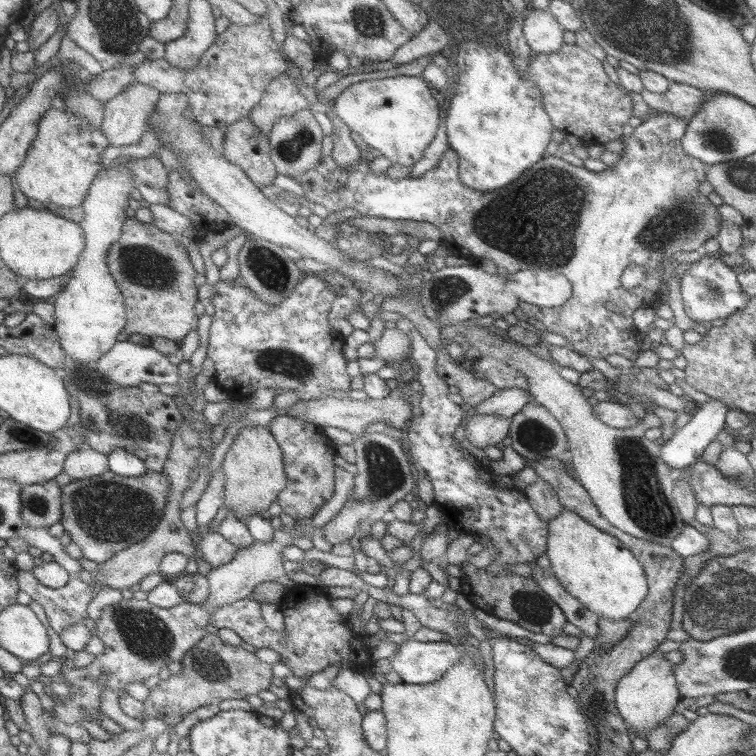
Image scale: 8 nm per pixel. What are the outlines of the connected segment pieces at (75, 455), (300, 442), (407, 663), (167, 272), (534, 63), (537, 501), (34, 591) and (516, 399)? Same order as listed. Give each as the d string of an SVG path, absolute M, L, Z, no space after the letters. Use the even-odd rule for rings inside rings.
M86 446L68 453L63 466L63 471L74 480L100 476L108 470L107 454Z
M287 414L273 418L268 427L280 445L287 476L286 486L277 498L278 504L282 507L283 513L295 521L307 521L308 518L313 518L334 494L334 456L338 454L334 442L323 433L320 426L292 418ZM306 468L312 468L314 476L305 473Z
M411 639L398 646L395 654L390 658L391 670L398 673L401 682L407 684L424 685L436 683L444 673L461 659L460 648L450 642L422 643Z
M126 218L120 238L110 247L107 263L114 275L125 302L126 326L117 336L118 341L128 341L132 334L142 334L150 338L166 338L180 342L191 330L197 330L198 318L194 304L199 300L199 289L194 283L198 275L187 250L179 243L177 236L143 224L137 219Z
M564 43L556 52L534 55L529 62L528 78L540 89L544 111L554 131L580 138L588 146L623 138L624 126L633 117L633 102L618 84L609 80L602 61L589 52Z
M539 478L522 491L525 493L534 512L546 523L560 516L563 511L563 504L560 504L554 489Z
M19 571L17 584L20 591L42 605L50 628L58 635L72 624L83 622L89 603L95 598L90 584L85 584L79 577L72 577L63 588L54 590L40 584L30 571Z
M500 388L497 389L496 394L477 404L473 412L477 414L495 414L502 418L511 419L529 402L527 394L528 392L519 388Z

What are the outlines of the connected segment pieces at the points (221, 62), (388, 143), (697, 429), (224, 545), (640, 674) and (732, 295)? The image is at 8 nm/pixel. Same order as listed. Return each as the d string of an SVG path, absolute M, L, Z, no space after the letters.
M266 19L248 26L231 24L217 35L214 44L202 54L192 70L182 72L161 59L145 59L142 64L132 66L134 83L156 88L160 94L180 93L186 96L192 108L193 120L200 127L218 128L222 133L228 125L248 117L260 103L268 84L285 75L288 70L286 59L274 43L270 24Z
M393 76L382 78L382 80L356 82L348 86L334 100L334 109L332 109L332 112L348 126L350 132L359 134L364 139L372 154L385 156L392 164L407 167L412 167L420 161L424 156L424 151L436 137L440 124L440 111L438 102L421 76Z
M716 399L697 404L690 421L675 428L672 438L661 446L661 459L675 472L700 461L706 446L724 428L728 409Z
M214 530L204 532L196 548L202 560L206 561L212 569L230 563L238 551L232 542L228 542L218 531Z
M656 651L640 660L618 682L614 704L628 726L648 733L675 713L675 708L682 698L678 692L678 684L674 680L674 669L675 665L667 661L662 652Z
M703 252L700 260L689 264L680 284L685 313L696 322L712 322L717 318L725 319L744 308L749 299L738 282L736 272L732 270L732 267L724 264L718 254L708 255Z

